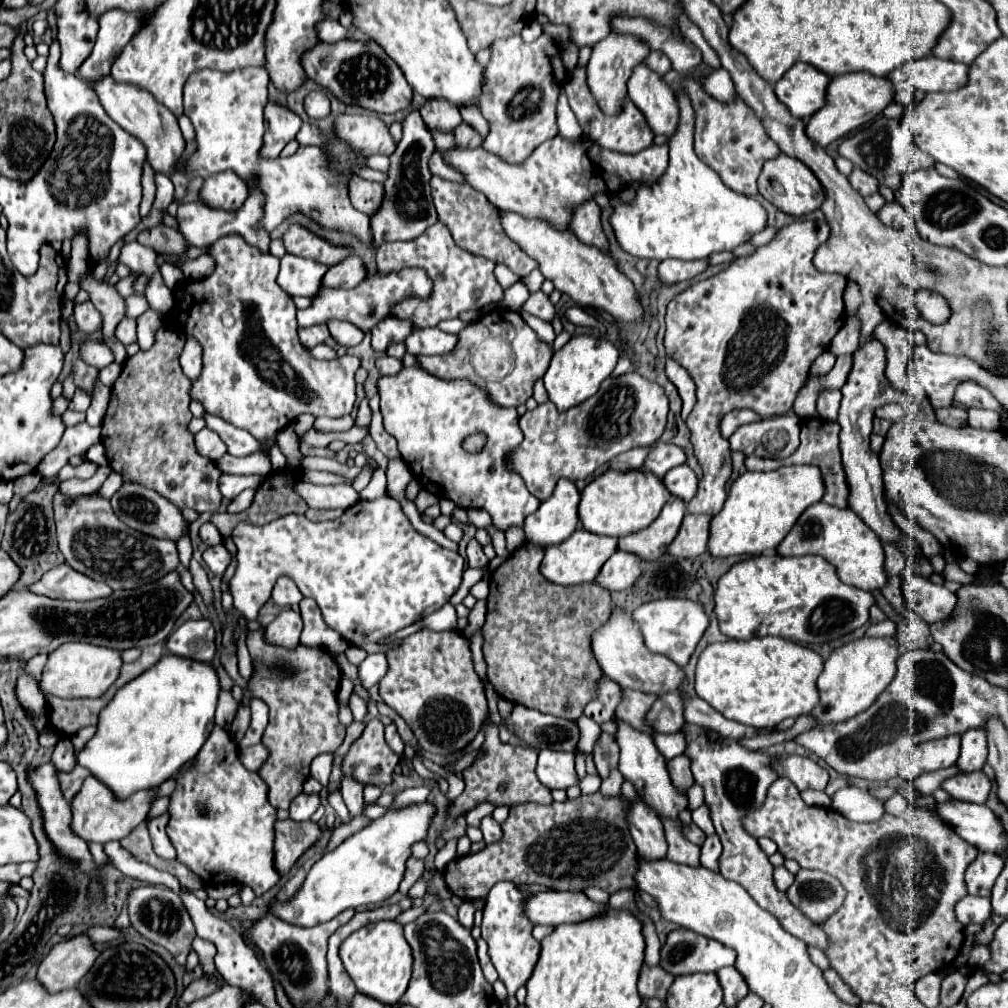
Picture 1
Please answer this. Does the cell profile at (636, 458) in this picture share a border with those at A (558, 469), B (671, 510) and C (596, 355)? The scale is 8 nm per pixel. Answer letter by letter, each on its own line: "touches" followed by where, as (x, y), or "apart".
A: touches (628, 450)
B: apart
C: apart

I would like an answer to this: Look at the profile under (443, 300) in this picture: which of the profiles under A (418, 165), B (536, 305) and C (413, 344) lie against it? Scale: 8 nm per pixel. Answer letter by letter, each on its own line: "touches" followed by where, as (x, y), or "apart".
A: touches (409, 239)
B: apart
C: touches (425, 327)

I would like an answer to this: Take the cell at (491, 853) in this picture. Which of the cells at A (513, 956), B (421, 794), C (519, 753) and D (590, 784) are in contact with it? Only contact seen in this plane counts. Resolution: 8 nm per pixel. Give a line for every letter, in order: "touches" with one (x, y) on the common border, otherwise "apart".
A: touches (497, 883)
B: apart
C: touches (532, 801)
D: touches (590, 793)

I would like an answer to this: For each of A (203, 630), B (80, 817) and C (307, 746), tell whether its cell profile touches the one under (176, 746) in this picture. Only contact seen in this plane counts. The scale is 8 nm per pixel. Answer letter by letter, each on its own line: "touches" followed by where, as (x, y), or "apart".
A: touches (190, 658)
B: touches (115, 793)
C: apart

